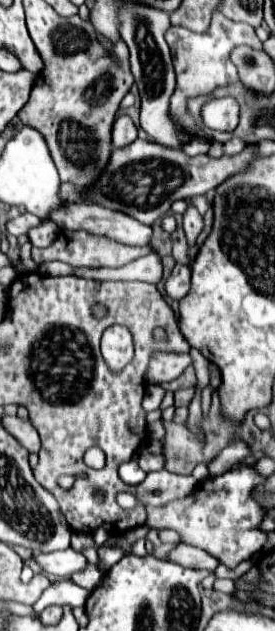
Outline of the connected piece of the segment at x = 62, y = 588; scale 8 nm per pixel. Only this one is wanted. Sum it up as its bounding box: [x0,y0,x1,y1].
[33,581,88,613]

